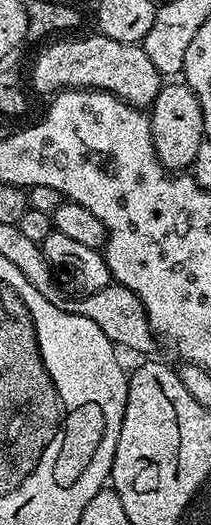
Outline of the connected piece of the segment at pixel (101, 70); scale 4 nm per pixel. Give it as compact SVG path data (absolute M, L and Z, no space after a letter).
M99 34L84 36L81 40L60 38L49 43L44 53L32 64L32 88L45 98L61 90L95 90L108 92L132 108L151 109L162 83L159 70L150 62L140 44L114 42Z

